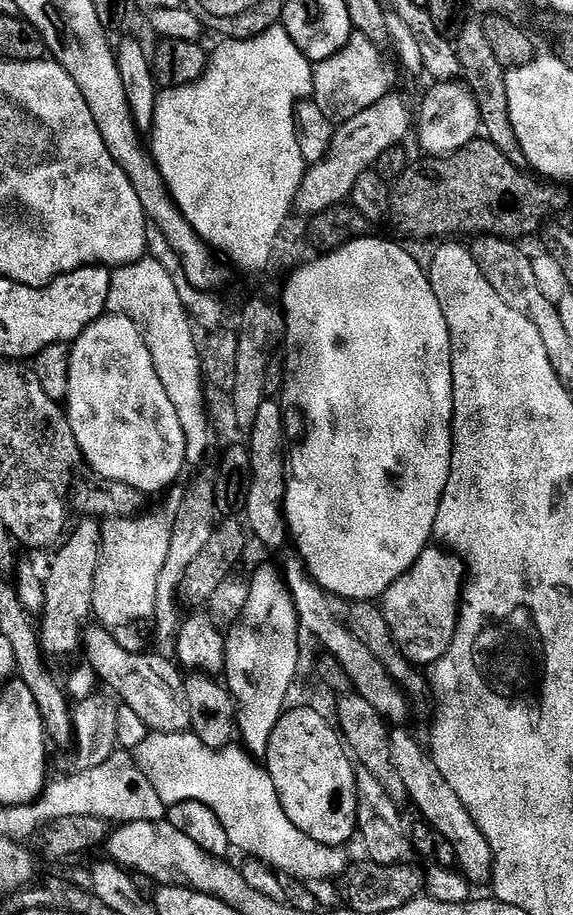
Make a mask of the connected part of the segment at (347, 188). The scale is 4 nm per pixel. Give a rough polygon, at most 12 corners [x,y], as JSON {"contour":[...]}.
{"contour":[[396,95],[335,129],[305,171],[297,213],[351,197],[359,176],[405,143],[414,108]]}

